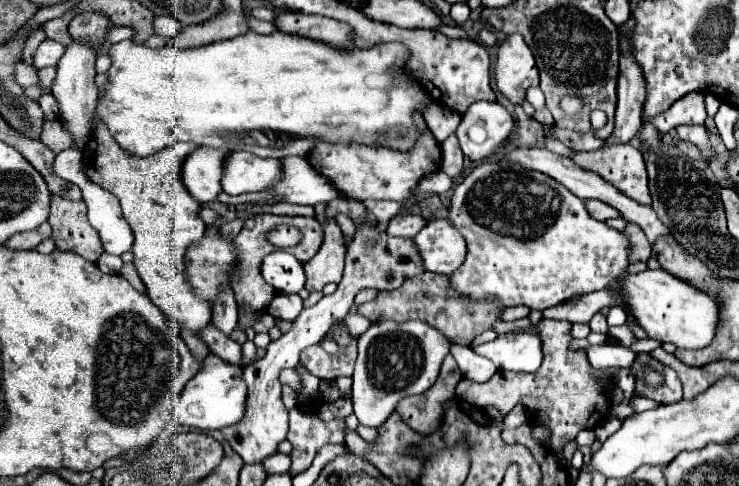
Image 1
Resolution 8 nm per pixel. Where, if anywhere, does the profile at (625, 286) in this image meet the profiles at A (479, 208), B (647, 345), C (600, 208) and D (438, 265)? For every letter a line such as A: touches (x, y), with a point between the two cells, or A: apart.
A: touches (615, 277)
B: touches (654, 340)
C: apart
D: apart

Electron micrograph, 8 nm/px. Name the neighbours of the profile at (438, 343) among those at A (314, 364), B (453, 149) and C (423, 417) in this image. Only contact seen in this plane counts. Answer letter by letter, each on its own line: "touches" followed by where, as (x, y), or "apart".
A: touches (356, 357)
B: apart
C: touches (428, 387)

